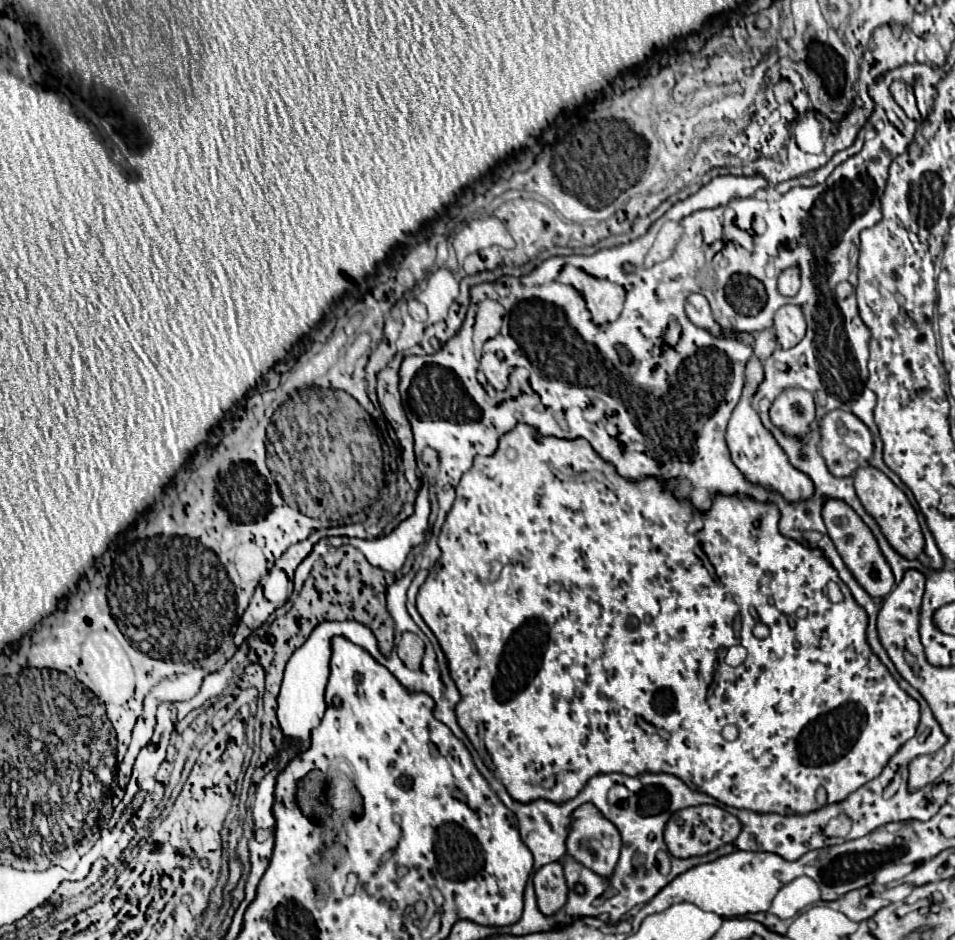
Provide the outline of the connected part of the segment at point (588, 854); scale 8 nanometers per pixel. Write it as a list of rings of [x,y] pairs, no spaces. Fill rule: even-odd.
[[[584,803],[572,811],[572,823],[566,837],[566,853],[570,857],[574,857],[578,863],[592,869],[594,873],[602,877],[610,877],[618,863],[620,847],[622,847],[622,839],[618,829],[592,803]]]

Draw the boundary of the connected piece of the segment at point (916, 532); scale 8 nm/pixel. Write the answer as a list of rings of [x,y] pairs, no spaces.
[[[860,467],[854,475],[854,487],[856,487],[856,495],[862,503],[862,507],[866,509],[868,515],[874,517],[874,521],[882,529],[884,537],[888,539],[888,543],[904,559],[918,559],[918,555],[924,551],[924,535],[918,525],[916,511],[910,505],[904,491],[900,487],[896,487],[880,469],[874,469],[874,467]]]

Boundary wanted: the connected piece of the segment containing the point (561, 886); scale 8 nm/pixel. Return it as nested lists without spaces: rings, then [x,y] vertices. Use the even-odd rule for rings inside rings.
[[[562,863],[542,865],[534,873],[533,884],[538,907],[544,915],[552,915],[564,905],[568,889],[566,889]]]

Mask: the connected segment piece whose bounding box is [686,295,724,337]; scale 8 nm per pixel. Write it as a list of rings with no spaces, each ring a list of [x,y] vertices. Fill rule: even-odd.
[[[690,295],[686,299],[686,315],[696,327],[710,331],[714,337],[722,337],[724,329],[714,321],[712,311],[710,311],[710,303],[706,301],[704,295]]]

